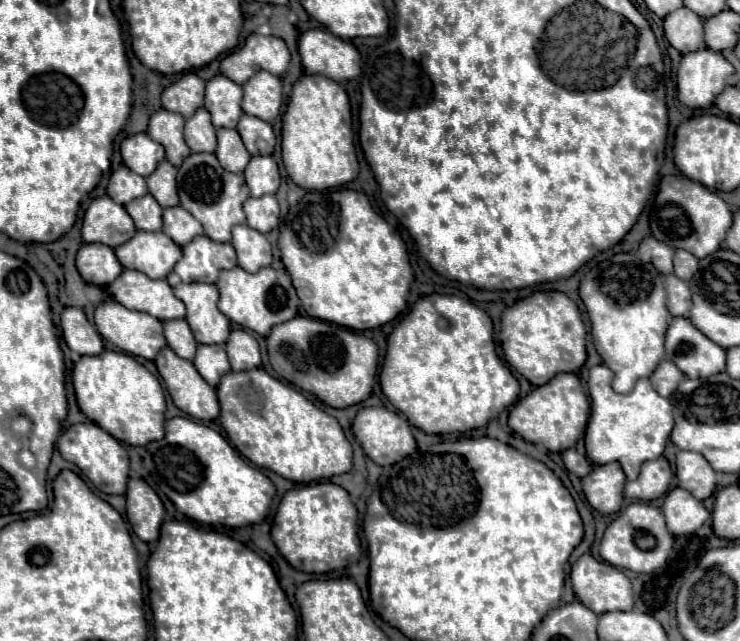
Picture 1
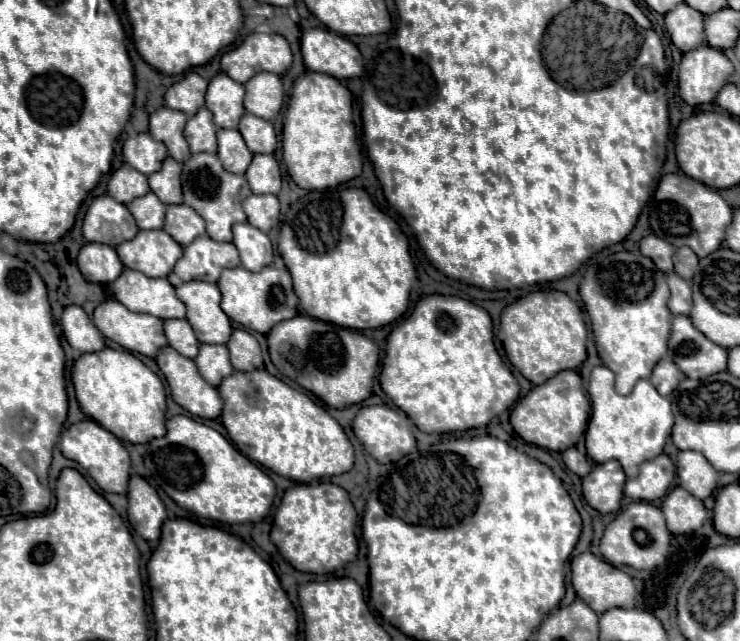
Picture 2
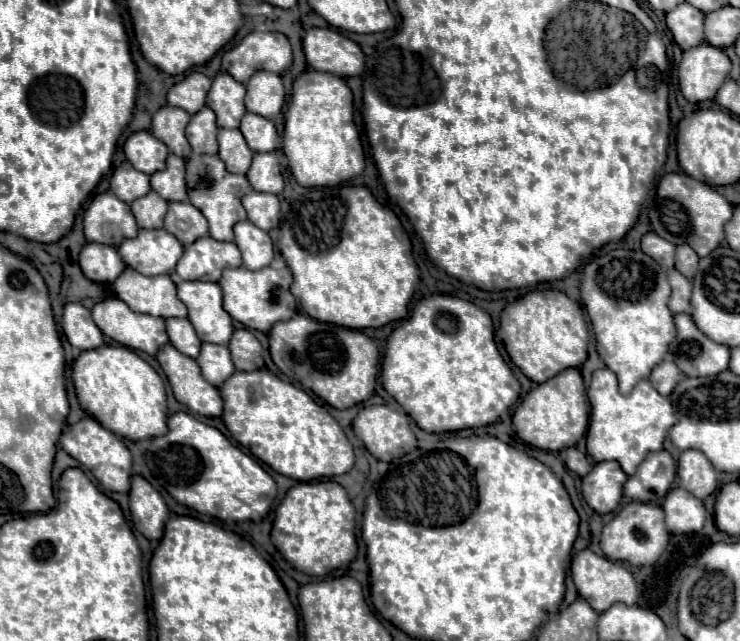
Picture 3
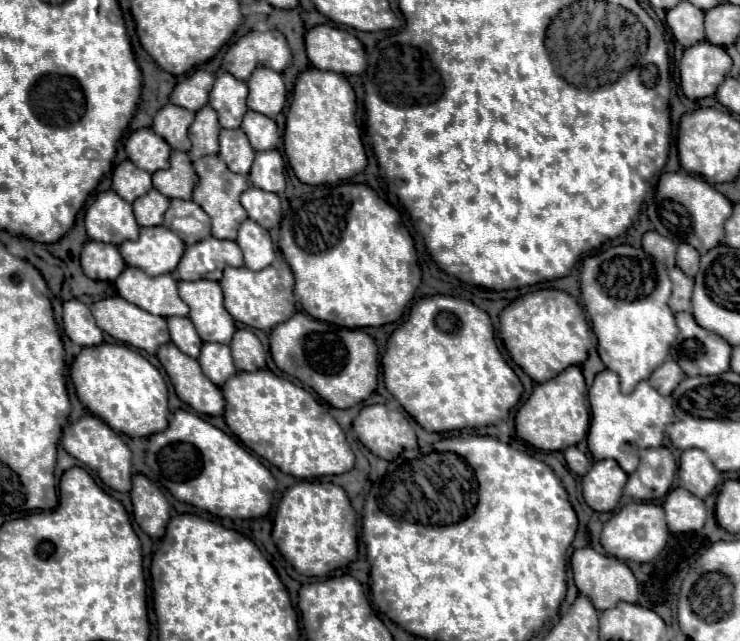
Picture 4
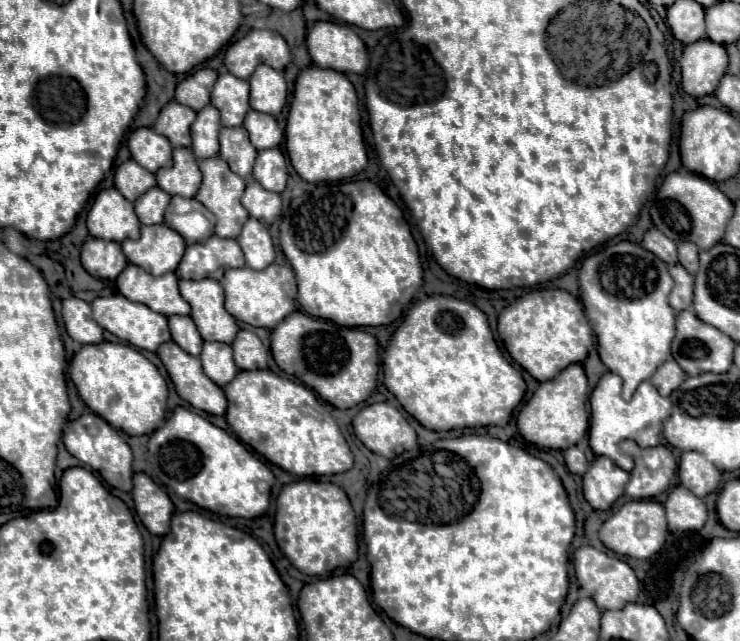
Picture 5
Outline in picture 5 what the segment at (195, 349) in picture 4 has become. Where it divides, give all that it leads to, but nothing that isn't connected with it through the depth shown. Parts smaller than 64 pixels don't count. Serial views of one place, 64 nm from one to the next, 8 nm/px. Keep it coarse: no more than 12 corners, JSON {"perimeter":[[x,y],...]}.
{"perimeter":[[190,316],[168,318],[172,340],[200,356],[202,338]]}

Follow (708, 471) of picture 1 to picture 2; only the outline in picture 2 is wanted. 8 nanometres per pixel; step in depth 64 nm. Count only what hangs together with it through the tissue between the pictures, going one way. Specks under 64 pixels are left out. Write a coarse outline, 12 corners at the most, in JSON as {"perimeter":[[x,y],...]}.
{"perimeter":[[678,452],[680,486],[704,500],[718,472],[704,454]]}

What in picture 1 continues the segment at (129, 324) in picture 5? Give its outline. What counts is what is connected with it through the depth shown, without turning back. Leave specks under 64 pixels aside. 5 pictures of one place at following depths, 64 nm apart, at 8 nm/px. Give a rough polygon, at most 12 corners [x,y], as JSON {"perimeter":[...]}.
{"perimeter":[[114,300],[96,306],[104,340],[154,360],[166,346],[162,322]]}

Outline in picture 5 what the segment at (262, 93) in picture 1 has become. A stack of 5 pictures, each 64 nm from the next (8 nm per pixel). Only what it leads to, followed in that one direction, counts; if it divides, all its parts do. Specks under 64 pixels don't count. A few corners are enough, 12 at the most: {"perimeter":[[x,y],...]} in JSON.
{"perimeter":[[260,64],[250,108],[278,116],[286,104],[282,72]]}

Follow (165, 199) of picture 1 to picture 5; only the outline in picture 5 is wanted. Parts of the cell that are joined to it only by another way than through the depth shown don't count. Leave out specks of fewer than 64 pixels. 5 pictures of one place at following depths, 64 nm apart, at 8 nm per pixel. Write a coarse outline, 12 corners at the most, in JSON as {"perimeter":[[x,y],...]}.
{"perimeter":[[174,148],[156,174],[170,196],[194,198],[200,168],[190,148]]}

